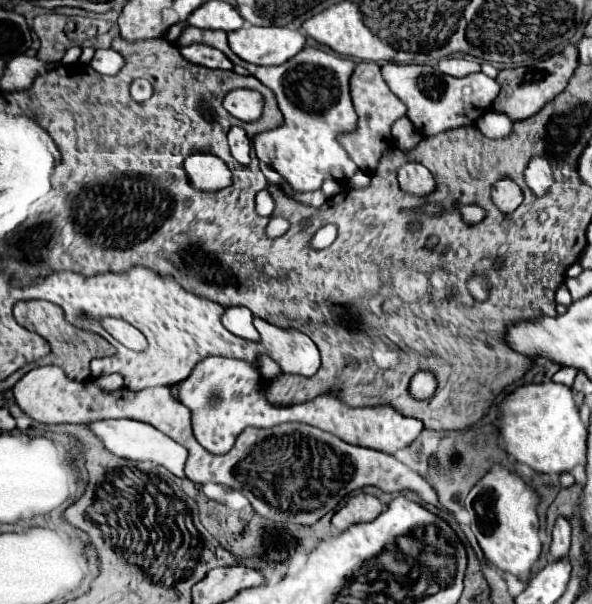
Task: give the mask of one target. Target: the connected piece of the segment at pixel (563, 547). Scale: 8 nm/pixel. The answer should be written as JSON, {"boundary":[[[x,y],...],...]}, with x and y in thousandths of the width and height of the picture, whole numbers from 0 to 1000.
{"boundary":[[[946,854],[939,861],[939,871],[936,871],[936,881],[932,881],[932,904],[929,904],[929,914],[936,924],[949,924],[959,917],[963,911],[963,864]]]}

